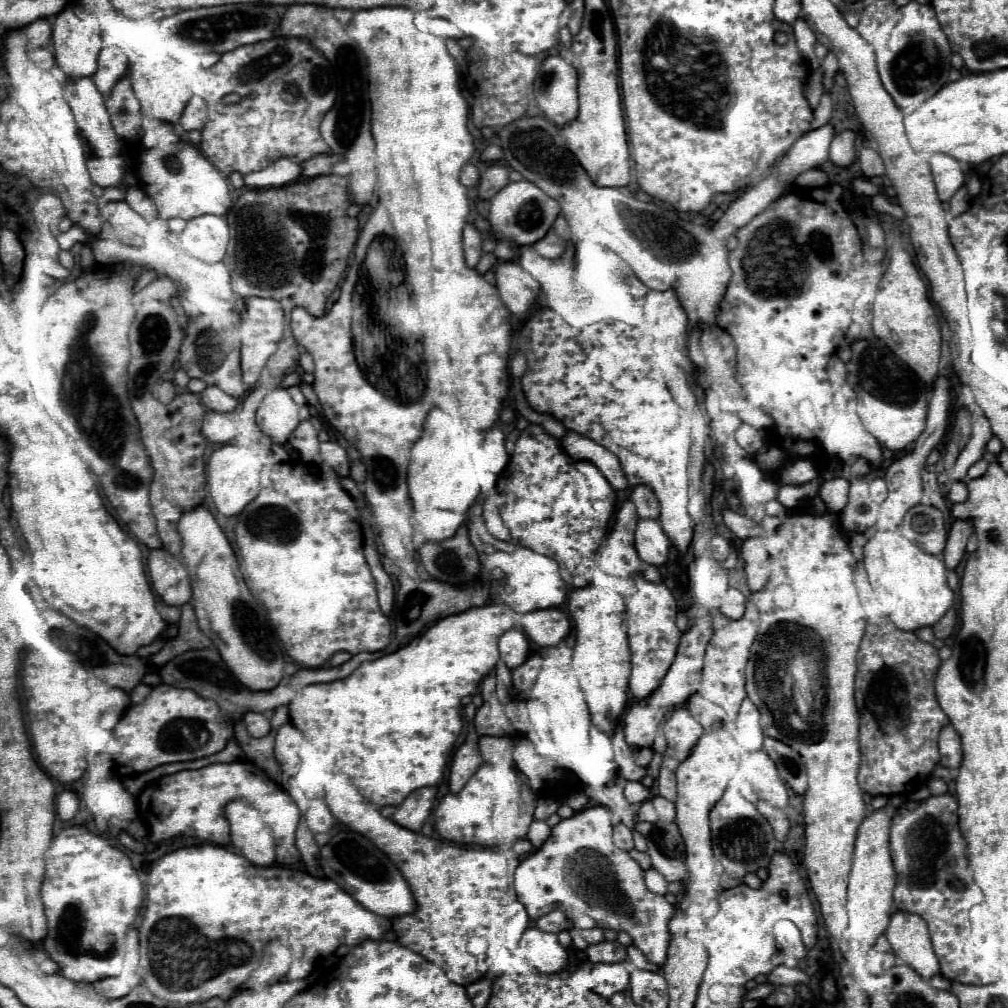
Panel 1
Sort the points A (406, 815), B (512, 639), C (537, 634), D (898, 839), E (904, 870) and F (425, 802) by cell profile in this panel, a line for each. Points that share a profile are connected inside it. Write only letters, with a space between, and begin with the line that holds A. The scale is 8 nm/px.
A F
B
C
D E

